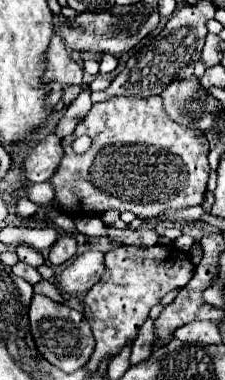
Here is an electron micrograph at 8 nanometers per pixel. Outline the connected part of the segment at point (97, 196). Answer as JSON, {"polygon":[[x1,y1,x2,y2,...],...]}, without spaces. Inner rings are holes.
{"polygon":[[159,95,139,99,139,97,111,97,101,103,93,103,89,113,77,123,75,131,61,139,63,145,63,159,57,167,57,171,49,177,47,183,53,185,55,197,47,205,39,205,39,211,29,217,37,223,51,223,47,217,47,211,63,211,65,215,75,217,79,211,79,217,89,215,101,215,109,209,117,211,131,211,137,217,155,217,163,213,165,209,179,209,179,207,193,207,201,205,205,199,207,179,209,179,209,141,201,131,193,131,189,127,183,127,169,119,169,115,163,109,163,99],[79,135,89,135,93,139,89,151,83,155,73,153,71,141]]}

